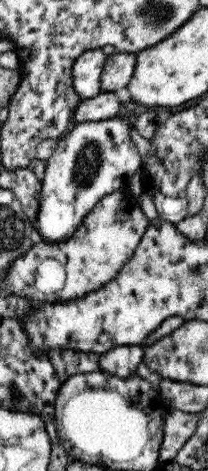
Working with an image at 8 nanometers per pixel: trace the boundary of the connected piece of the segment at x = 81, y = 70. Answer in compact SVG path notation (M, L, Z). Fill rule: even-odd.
M103 49L88 50L77 57L72 68L73 86L81 100L91 99L103 92L101 73L107 55Z

